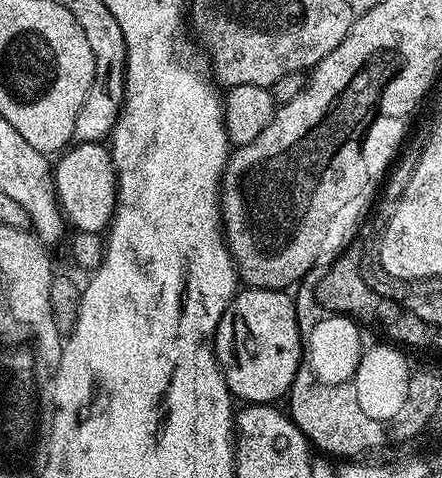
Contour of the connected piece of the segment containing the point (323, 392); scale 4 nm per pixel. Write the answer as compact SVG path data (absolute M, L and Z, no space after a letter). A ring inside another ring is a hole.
M307 343L302 347L302 359L298 374L290 385L288 416L311 446L323 454L340 457L338 459L358 459L363 456L362 452L365 449L374 449L377 445L385 446L387 439L384 437L383 430L380 429L381 421L379 419L372 421L372 417L358 407L359 403L352 401L344 393L346 381L340 379L338 389L333 391L330 389L330 381L324 381L318 377L316 371L310 371L314 369L314 363L312 363L312 351Z

